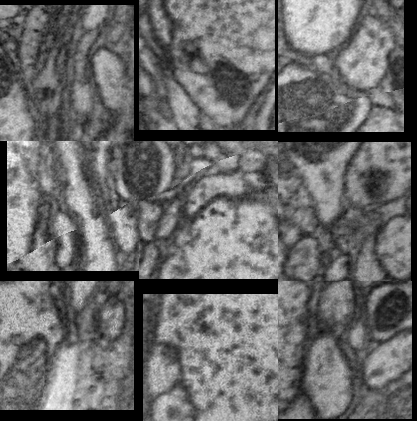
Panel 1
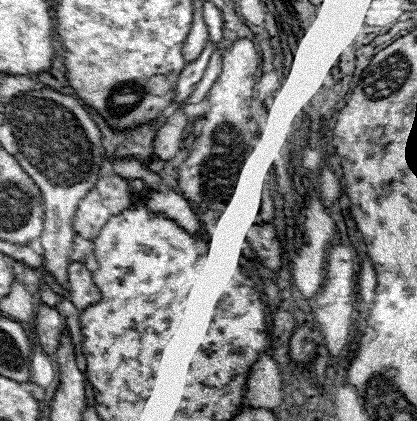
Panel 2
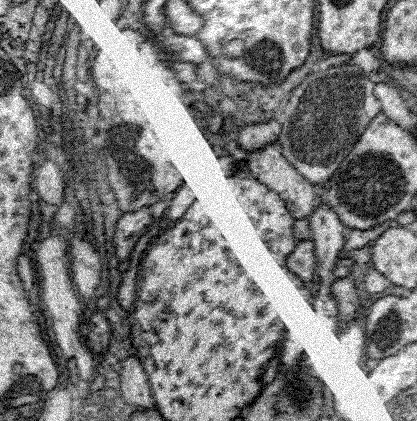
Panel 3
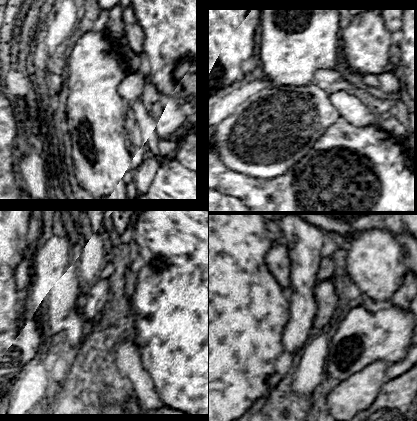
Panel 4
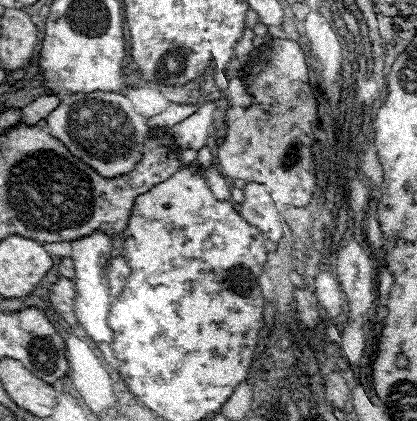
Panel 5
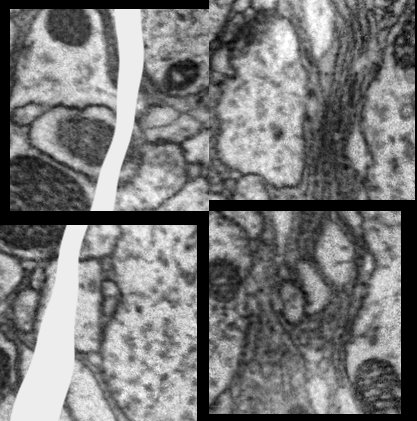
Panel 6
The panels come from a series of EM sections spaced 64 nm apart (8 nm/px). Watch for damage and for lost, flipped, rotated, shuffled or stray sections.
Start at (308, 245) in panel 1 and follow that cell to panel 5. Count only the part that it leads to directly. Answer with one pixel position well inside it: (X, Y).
(119, 271)

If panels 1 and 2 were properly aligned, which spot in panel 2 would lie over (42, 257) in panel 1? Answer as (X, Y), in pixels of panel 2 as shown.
(388, 294)

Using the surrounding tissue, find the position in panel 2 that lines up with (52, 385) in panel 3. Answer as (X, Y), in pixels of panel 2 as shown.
(356, 389)

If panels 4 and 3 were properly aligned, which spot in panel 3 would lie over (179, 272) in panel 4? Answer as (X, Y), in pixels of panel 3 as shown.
(177, 303)

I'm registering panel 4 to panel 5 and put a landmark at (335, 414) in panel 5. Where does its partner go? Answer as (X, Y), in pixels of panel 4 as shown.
(59, 398)

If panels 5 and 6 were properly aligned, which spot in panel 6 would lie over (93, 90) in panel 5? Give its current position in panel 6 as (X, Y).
(73, 98)

